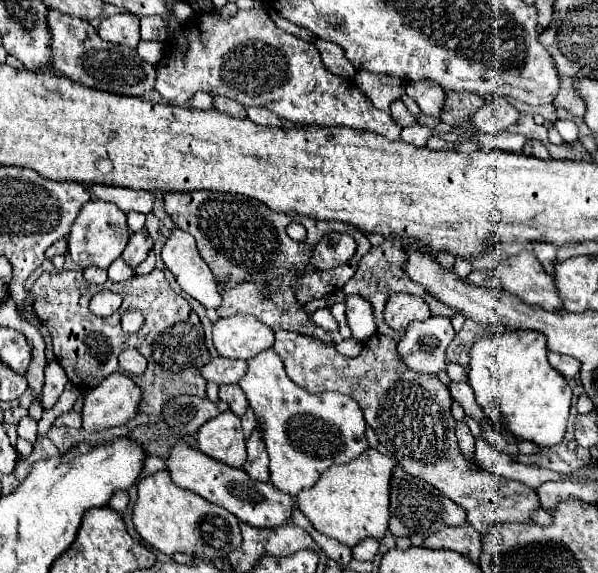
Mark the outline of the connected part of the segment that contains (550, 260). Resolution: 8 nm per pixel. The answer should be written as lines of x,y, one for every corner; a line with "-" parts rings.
536,243
534,251
536,251
538,261
540,261
542,267
546,269
546,273
552,275
554,265
556,265
556,247
552,247
552,245
548,245
548,243

